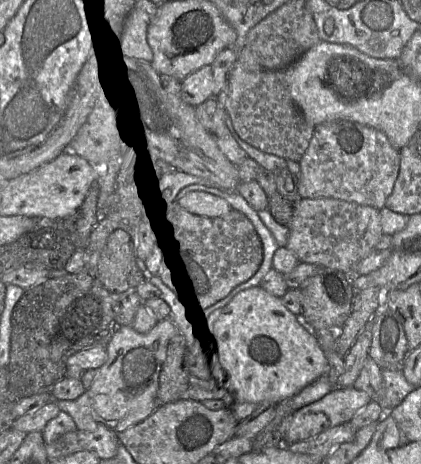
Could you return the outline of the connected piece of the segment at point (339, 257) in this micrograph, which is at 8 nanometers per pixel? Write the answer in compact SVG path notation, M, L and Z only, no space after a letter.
M299 198L288 229L286 248L293 252L299 261L339 270L348 276L353 274L358 263L371 252L384 235L378 209L335 198Z

